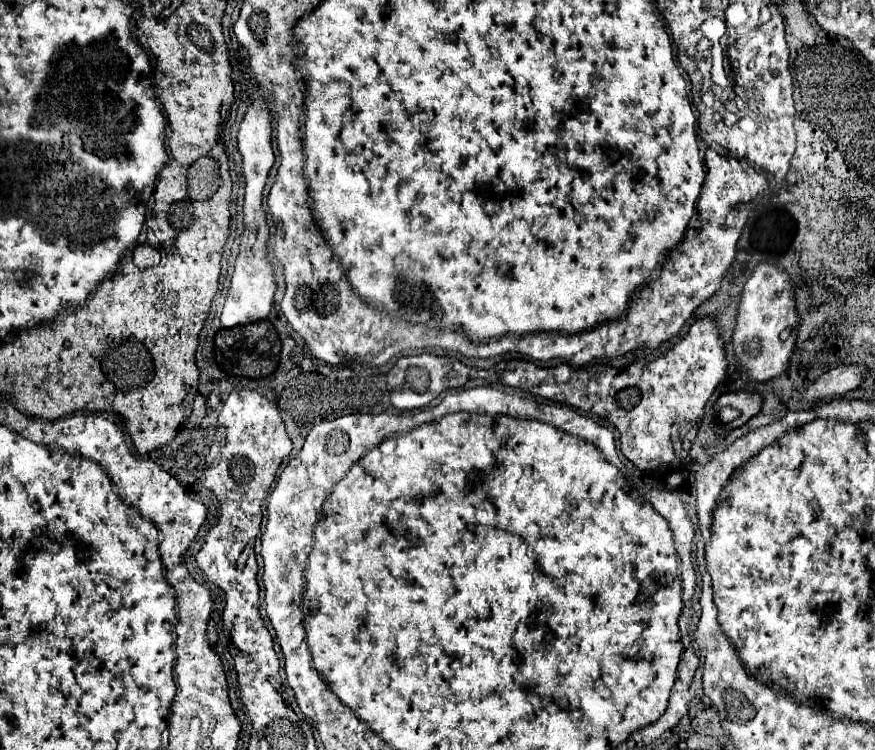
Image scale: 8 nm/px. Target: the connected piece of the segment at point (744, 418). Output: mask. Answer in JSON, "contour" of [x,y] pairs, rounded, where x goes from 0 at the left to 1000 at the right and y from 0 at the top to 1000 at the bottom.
{"contour":[[[832,523],[832,525],[825,525],[821,531],[821,536],[816,539],[816,549],[821,549],[827,541],[837,541],[837,544],[841,544],[846,549],[841,563],[837,565],[839,571],[846,571],[848,565],[853,565],[859,555],[864,555],[869,549],[871,533],[862,523]]]}

